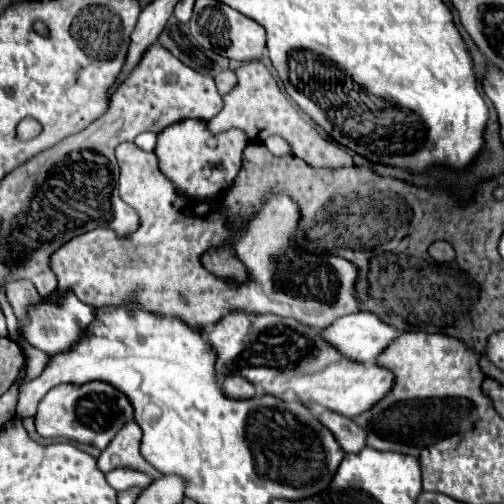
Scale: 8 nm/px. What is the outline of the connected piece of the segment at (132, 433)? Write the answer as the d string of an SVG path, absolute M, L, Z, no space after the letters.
M136 421L126 423L118 431L114 441L100 453L98 457L100 471L108 473L118 467L132 467L148 473L152 479L158 479L160 473L140 455L140 439L142 439L142 429L138 427L138 423Z

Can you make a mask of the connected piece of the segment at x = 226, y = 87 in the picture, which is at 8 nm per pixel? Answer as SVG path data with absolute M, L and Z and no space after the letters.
M232 69L220 71L220 73L216 75L216 87L218 87L218 93L220 93L220 95L228 95L228 93L234 89L236 81L238 81L238 79L236 79L236 75L234 75Z

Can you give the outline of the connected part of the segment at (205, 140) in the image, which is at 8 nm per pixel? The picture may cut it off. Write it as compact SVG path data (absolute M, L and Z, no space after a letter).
M182 119L158 135L154 153L160 159L160 169L170 177L182 195L188 195L198 201L214 199L220 191L226 191L242 167L242 151L248 145L246 133L230 129L222 135L212 135L208 121L200 119Z

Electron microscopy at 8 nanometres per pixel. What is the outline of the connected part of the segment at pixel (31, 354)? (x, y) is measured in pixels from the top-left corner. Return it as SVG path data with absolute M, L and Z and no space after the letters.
M22 341L24 343L24 349L26 349L26 355L28 355L28 375L26 375L26 379L30 381L30 379L34 379L36 375L40 375L40 371L44 369L44 363L48 361L48 355L46 353L42 353L42 351L36 351L36 349L32 349L26 341Z

